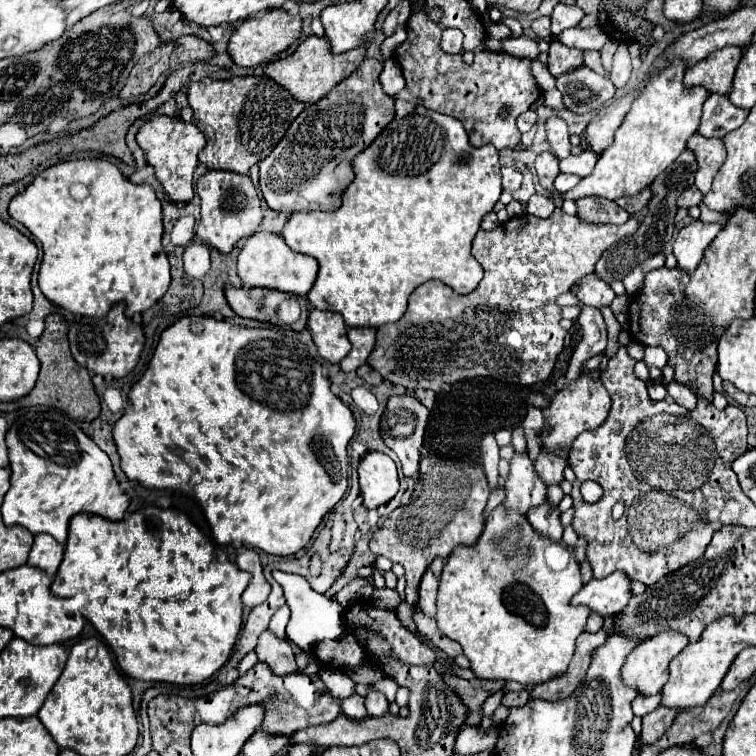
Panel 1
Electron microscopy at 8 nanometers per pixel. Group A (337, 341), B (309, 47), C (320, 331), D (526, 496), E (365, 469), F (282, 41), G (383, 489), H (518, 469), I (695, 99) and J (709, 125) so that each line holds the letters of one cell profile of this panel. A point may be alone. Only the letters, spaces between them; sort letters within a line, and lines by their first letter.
A C
B
D H
E G
F
I
J

